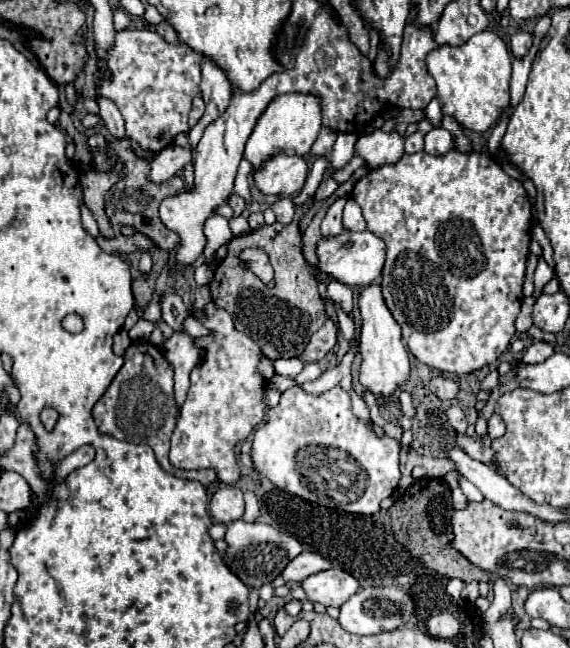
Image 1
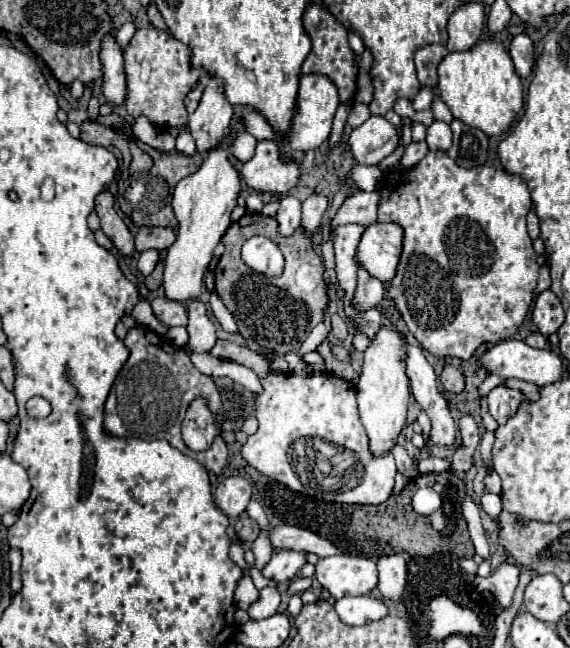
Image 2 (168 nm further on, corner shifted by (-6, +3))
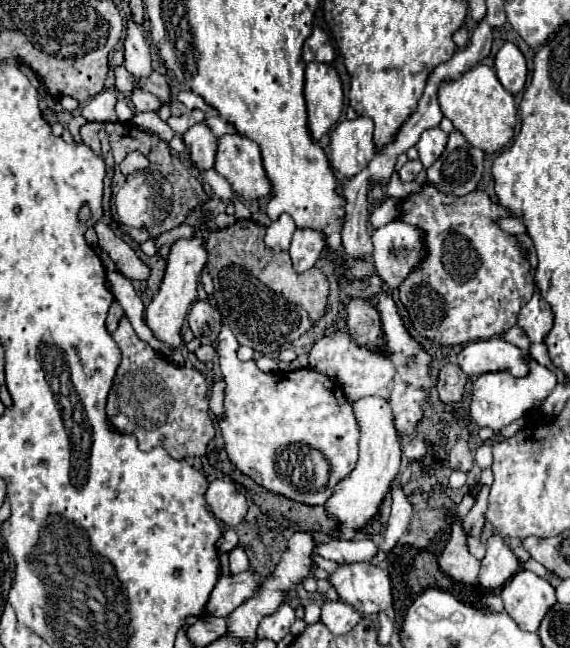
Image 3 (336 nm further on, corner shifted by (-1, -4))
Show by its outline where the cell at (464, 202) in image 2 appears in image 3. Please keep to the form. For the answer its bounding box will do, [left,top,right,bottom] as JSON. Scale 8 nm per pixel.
[396,183,534,347]

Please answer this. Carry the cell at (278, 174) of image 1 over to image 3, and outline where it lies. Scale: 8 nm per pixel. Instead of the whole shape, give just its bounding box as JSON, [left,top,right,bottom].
[214,137,272,199]

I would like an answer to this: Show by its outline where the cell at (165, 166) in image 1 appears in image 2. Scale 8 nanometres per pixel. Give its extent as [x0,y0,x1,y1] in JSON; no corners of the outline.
[189,78,233,154]

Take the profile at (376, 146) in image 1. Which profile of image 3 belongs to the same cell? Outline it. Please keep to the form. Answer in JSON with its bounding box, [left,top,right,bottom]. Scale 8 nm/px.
[330,117,376,177]

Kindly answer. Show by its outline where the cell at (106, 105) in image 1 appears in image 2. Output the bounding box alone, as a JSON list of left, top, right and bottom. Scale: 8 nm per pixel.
[103,36,125,104]

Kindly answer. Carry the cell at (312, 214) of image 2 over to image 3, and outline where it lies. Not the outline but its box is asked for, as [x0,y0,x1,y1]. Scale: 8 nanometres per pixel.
[290,229,324,271]

